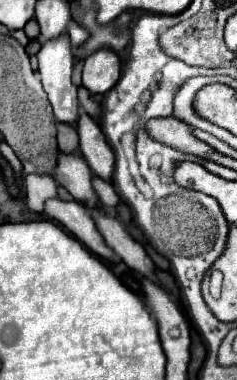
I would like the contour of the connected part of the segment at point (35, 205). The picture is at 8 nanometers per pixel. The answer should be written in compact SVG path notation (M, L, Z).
M27 175L25 185L25 203L31 211L43 215L45 201L57 199L57 183L49 175Z

